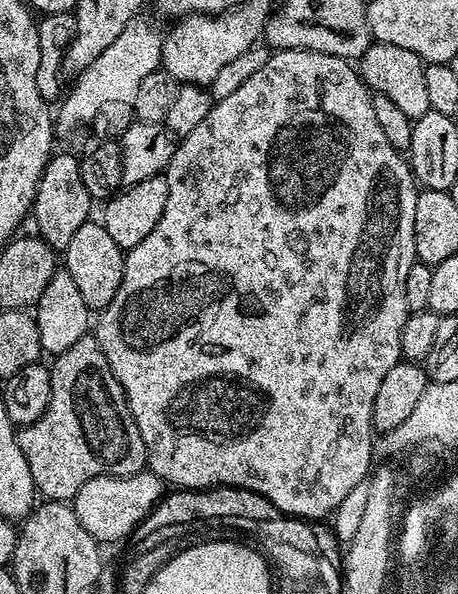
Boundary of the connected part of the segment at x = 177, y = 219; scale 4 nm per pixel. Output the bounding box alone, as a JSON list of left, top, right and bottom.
[95,50,419,520]

